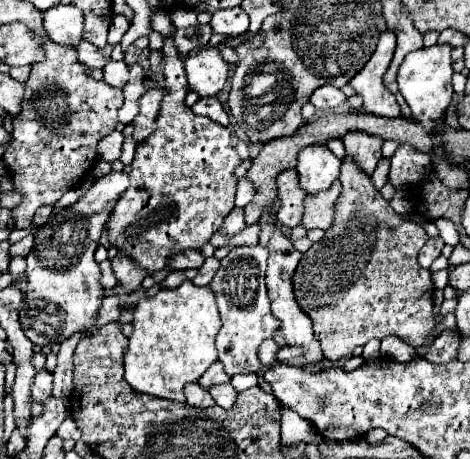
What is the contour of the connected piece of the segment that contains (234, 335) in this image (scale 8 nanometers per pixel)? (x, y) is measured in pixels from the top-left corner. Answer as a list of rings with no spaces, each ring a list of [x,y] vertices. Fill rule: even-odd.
[[[262,245],[256,247],[234,247],[222,261],[220,269],[208,285],[218,301],[218,311],[222,317],[222,329],[216,337],[218,359],[224,363],[224,371],[232,377],[236,373],[258,373],[262,363],[258,359],[258,347],[264,339],[272,339],[280,329],[280,321],[270,313],[268,295],[266,295],[266,259],[268,249]]]

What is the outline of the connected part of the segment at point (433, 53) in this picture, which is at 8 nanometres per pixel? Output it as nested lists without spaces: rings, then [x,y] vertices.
[[[432,45],[422,47],[420,51],[412,51],[400,65],[398,71],[398,85],[400,93],[404,95],[406,103],[412,109],[416,121],[424,123],[430,133],[436,133],[436,127],[444,123],[444,115],[452,103],[452,59],[450,59],[450,45]]]

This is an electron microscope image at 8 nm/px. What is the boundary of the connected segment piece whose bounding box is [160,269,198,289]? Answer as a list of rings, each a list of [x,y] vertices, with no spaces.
[[[186,269],[186,271],[170,271],[168,273],[168,277],[160,283],[160,287],[162,289],[176,289],[176,287],[180,287],[184,281],[188,281],[188,279],[194,279],[196,277],[196,269]]]

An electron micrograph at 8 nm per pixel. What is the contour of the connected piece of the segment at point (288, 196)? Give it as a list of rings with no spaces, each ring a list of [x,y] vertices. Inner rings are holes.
[[[294,169],[284,171],[278,175],[278,199],[280,199],[280,209],[276,213],[276,219],[280,225],[296,227],[302,221],[304,215],[304,199],[306,191],[300,187],[298,175]]]

